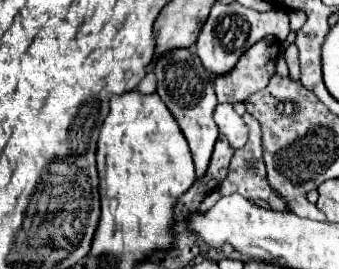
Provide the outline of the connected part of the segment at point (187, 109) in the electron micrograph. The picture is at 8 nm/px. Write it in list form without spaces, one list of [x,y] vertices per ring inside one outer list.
[[[180,47],[180,49],[170,49],[164,55],[160,55],[154,61],[154,75],[158,79],[158,95],[178,121],[192,157],[196,165],[196,175],[202,177],[206,173],[216,137],[218,137],[218,127],[214,123],[214,107],[218,105],[216,93],[214,93],[214,83],[210,79],[210,73],[202,67],[194,47]]]

